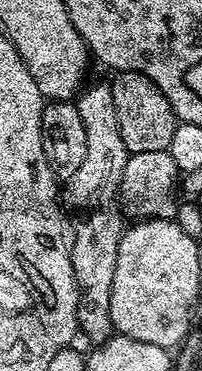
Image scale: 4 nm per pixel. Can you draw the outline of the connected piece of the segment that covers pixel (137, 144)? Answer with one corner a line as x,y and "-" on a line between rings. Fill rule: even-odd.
119,71
113,78
109,80
109,85
112,89
112,102
116,104
116,125
120,125
120,137
127,152
135,155
169,151
172,133
176,133
179,120
168,97
164,97
164,93
160,93
160,89
156,89
156,85
140,73

